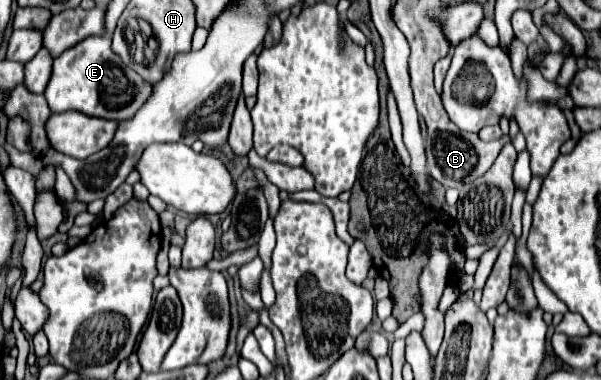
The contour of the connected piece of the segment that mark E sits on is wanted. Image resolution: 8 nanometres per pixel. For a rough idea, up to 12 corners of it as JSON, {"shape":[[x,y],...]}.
{"shape":[[89,36],[53,60],[51,112],[121,122],[153,86]]}

